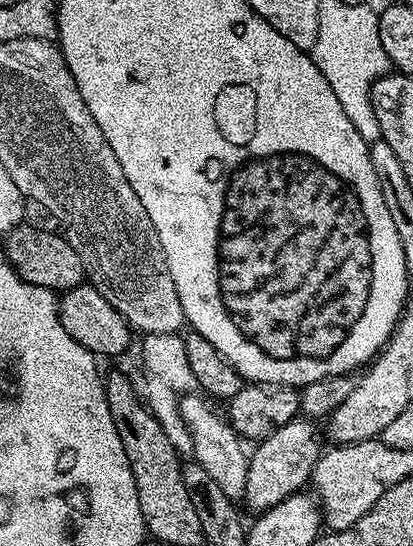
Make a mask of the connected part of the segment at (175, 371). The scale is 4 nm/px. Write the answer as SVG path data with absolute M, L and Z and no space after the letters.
M179 333L170 334L146 334L143 337L142 360L144 362L144 376L146 378L146 390L143 389L143 397L148 408L162 423L166 431L166 438L173 443L176 452L180 455L189 455L192 451L191 434L185 426L180 412L180 394L193 391L196 379L187 359L185 342Z

